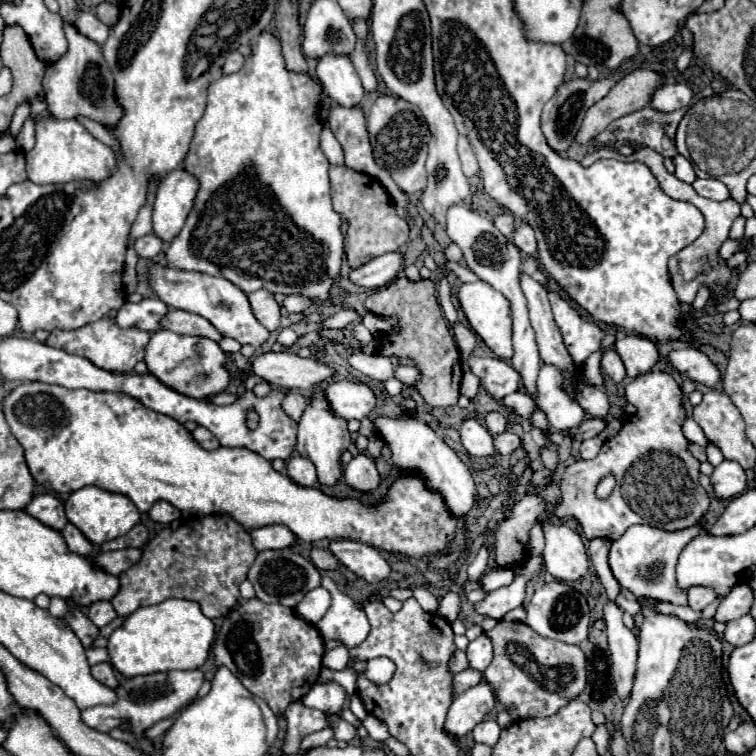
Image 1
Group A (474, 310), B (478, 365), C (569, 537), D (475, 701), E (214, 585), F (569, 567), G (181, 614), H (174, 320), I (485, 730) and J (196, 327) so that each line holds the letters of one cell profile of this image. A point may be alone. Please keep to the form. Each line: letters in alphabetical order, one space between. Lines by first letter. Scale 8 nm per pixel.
A
B
C F
D
E
G
H J
I

